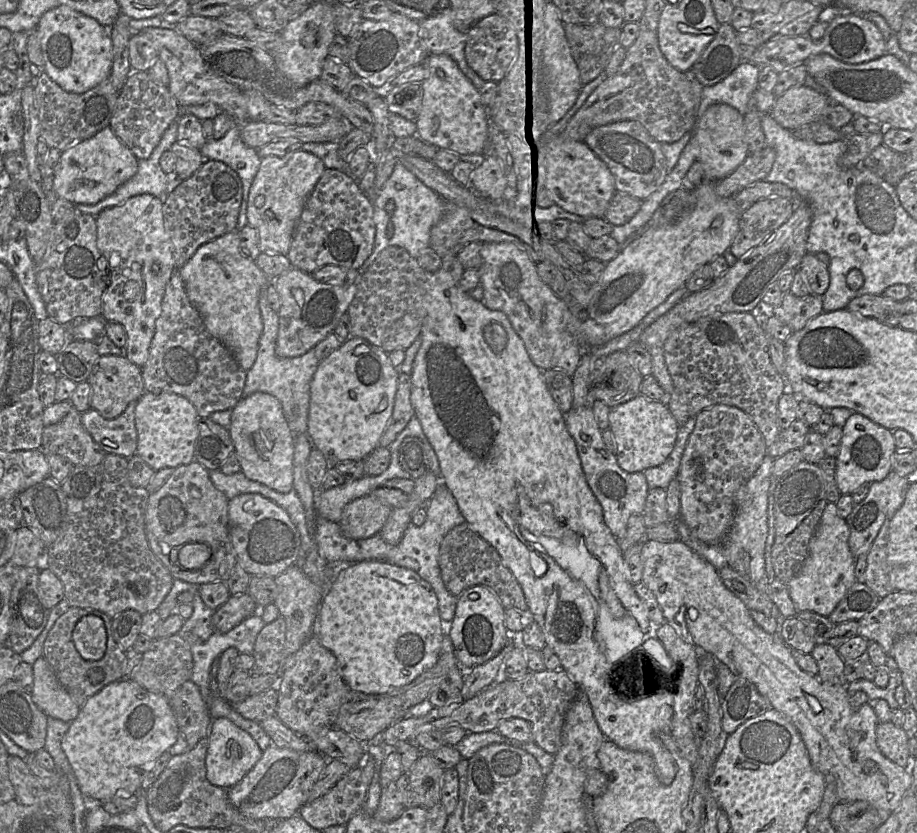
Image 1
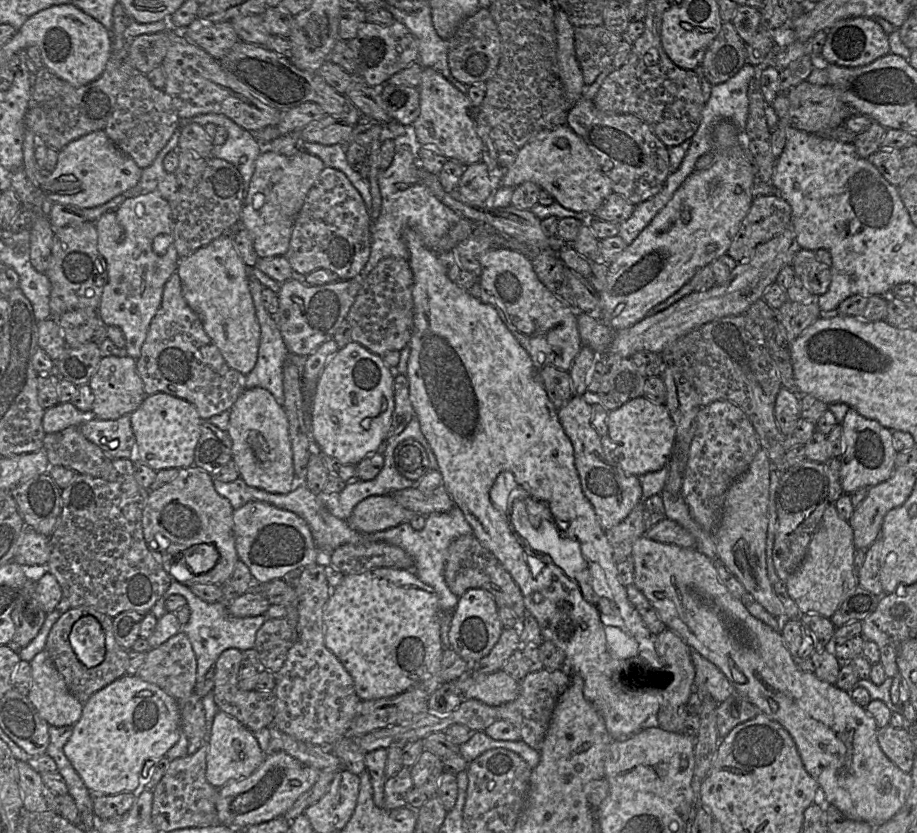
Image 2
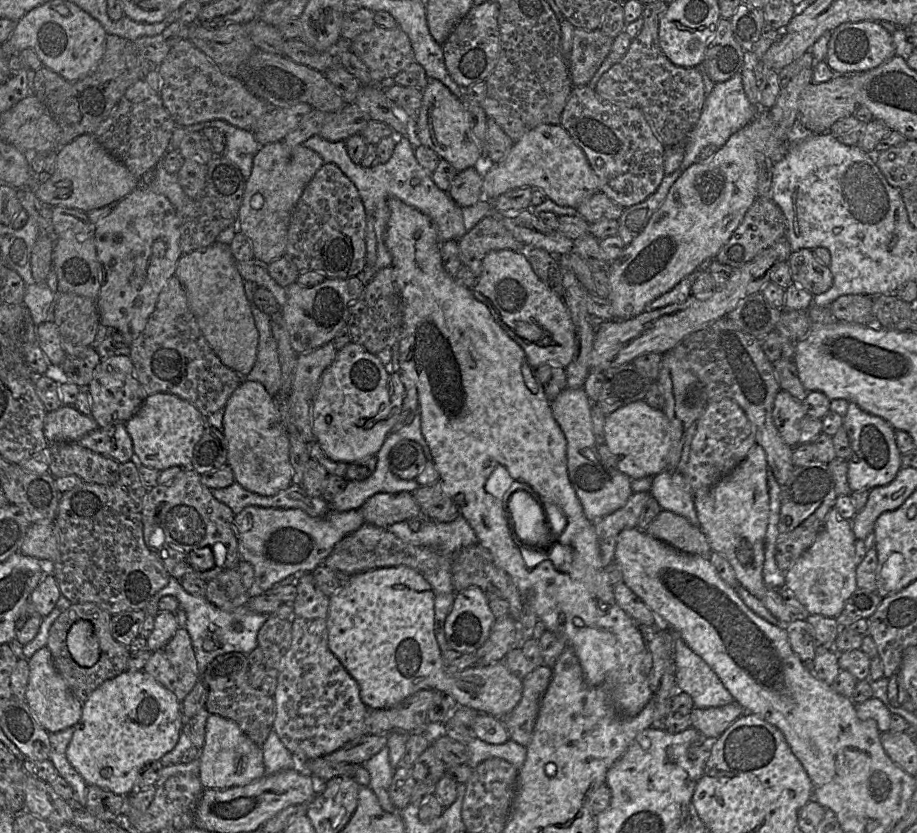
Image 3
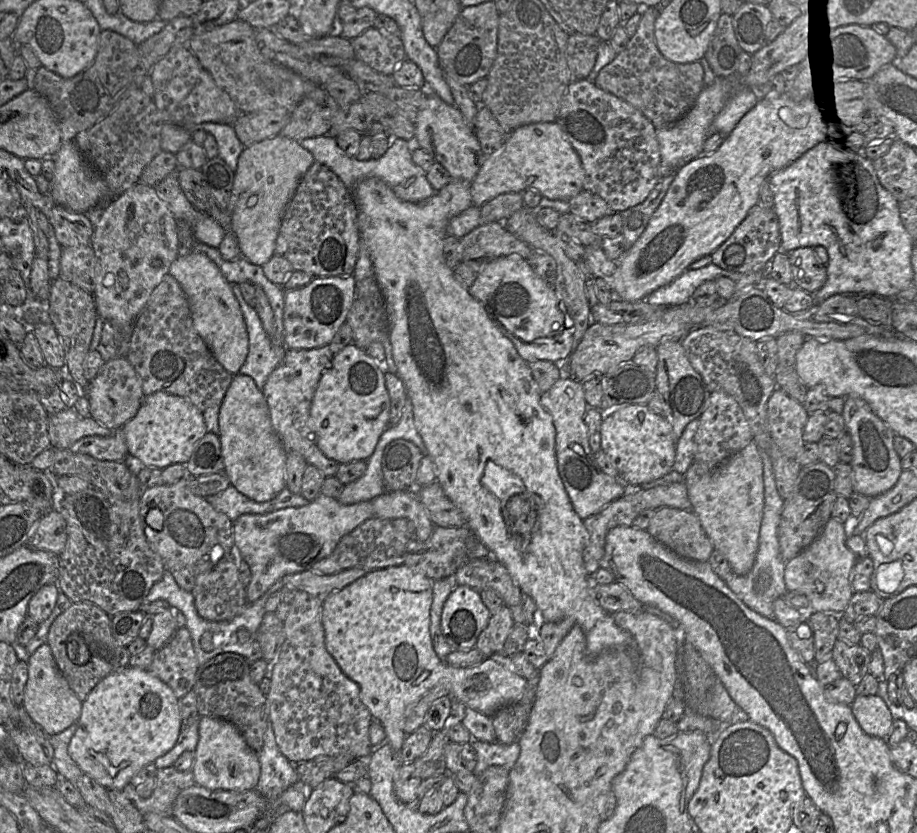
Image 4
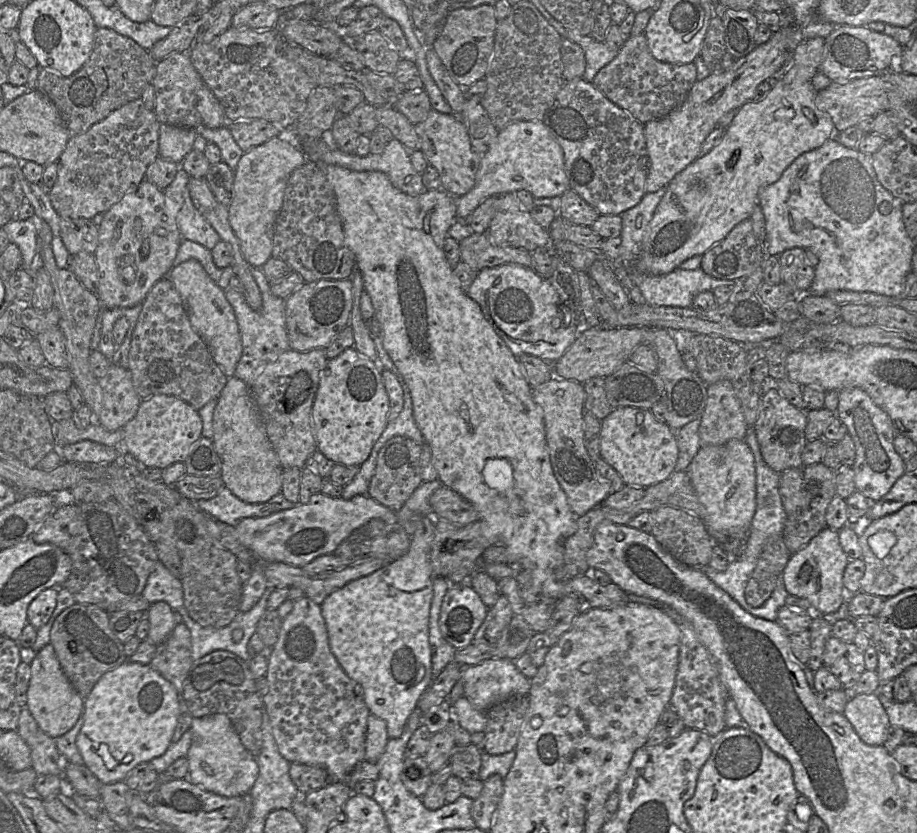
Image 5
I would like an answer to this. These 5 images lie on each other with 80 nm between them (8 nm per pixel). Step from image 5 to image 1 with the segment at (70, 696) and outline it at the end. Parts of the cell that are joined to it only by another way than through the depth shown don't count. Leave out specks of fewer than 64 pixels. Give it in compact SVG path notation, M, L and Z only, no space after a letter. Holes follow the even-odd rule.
M43 656L32 665L33 688L30 693L34 704L47 716L72 722L80 707L57 680L54 671Z

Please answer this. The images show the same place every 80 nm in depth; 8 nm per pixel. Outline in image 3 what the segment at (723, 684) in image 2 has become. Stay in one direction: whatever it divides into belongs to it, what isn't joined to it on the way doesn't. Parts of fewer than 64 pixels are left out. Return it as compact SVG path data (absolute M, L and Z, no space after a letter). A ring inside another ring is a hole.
M675 636L674 662L677 688L691 696L694 708L721 707L734 701L715 672L679 636Z

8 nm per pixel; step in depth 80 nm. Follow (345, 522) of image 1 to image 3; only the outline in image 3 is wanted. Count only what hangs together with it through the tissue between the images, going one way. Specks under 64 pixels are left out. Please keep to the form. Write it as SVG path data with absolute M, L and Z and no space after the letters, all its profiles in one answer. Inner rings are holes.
M377 493L360 508L366 523L388 528L397 522L414 518L423 519L423 514L413 493Z

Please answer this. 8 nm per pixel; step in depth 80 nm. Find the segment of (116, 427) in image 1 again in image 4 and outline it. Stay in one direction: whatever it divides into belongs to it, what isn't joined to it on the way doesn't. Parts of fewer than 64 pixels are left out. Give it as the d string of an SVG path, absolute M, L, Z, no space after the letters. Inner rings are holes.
M121 429L111 432L109 436L87 436L74 443L73 453L90 455L98 460L125 461L128 448Z

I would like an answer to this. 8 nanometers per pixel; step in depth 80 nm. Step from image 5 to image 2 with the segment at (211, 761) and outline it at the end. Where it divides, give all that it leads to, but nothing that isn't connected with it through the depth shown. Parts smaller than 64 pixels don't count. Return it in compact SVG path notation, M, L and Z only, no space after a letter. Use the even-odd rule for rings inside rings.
M222 711L215 715L206 755L206 779L213 787L219 789L230 781L250 776L264 759L265 752L261 750L253 732Z

